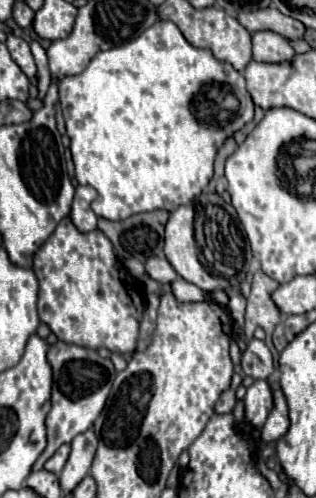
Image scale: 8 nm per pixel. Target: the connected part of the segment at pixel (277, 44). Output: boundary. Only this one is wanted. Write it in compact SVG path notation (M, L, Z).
M270 30L252 34L252 58L256 62L282 64L282 62L292 62L294 56L296 56L294 48L280 34Z

